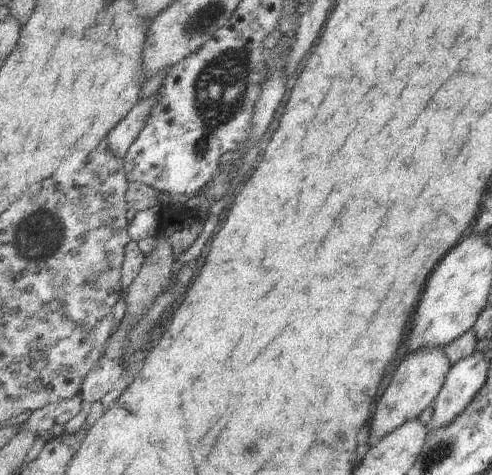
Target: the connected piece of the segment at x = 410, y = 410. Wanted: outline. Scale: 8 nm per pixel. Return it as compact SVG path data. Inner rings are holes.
M446 346L439 348L425 348L411 356L405 356L399 363L394 377L390 380L387 389L377 401L376 410L372 418L370 436L375 440L383 440L403 424L417 420L419 414L429 408L442 391L443 385L452 368L447 358Z

